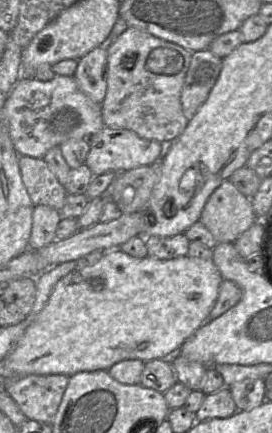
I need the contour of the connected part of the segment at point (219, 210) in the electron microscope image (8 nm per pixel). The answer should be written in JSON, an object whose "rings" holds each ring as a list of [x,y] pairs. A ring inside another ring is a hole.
{"rings":[[[225,180],[207,200],[199,220],[218,243],[234,243],[256,222],[251,198]]]}

